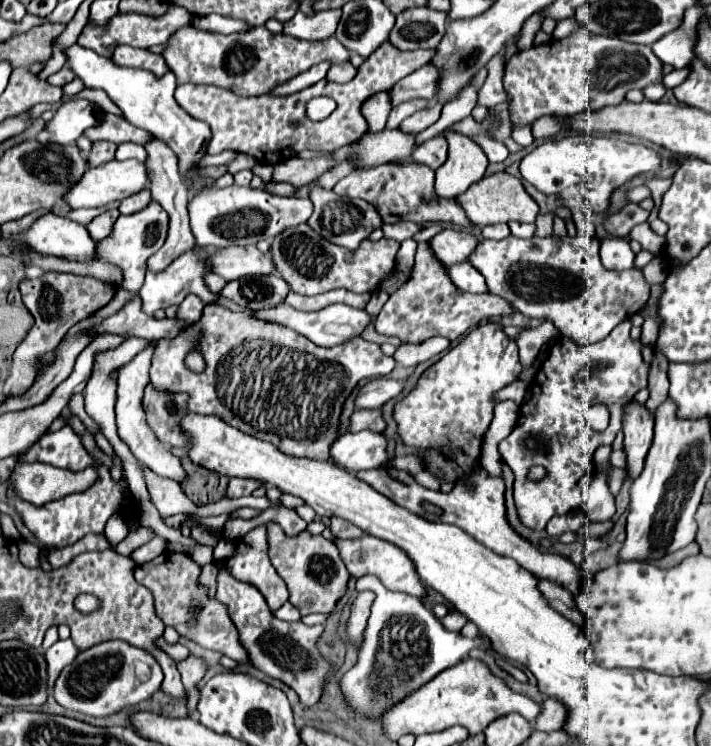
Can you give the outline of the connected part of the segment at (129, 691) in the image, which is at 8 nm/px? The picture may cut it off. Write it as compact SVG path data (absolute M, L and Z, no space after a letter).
M125 640L101 642L89 650L77 654L77 658L65 666L55 680L53 698L69 710L77 710L89 716L111 716L147 700L153 692L159 690L163 680L161 666L157 660Z

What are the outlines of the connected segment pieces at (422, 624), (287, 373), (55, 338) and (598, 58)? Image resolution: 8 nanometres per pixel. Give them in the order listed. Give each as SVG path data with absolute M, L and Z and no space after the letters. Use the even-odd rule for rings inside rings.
M377 576L357 578L357 590L373 590L377 594L357 656L357 664L339 678L339 690L353 714L367 720L381 720L387 708L419 690L441 670L467 658L473 648L487 650L491 642L485 636L463 638L459 632L445 630L419 598L383 588Z
M207 304L201 320L191 330L179 334L173 340L157 342L151 362L151 382L157 390L187 392L191 412L205 416L223 416L223 420L227 420L227 424L231 424L233 428L275 444L275 448L279 448L283 454L327 460L329 448L335 442L341 406L349 392L357 386L359 380L387 376L393 368L393 356L385 356L379 344L367 342L363 338L347 340L333 348L321 348L285 326L251 320L223 306ZM193 344L199 344L207 362L207 368L201 374L189 372L183 364L183 356Z
M45 272L39 280L23 280L19 284L23 302L27 310L33 314L35 324L29 330L27 338L17 346L12 358L11 373L4 383L5 395L19 395L26 392L33 384L37 372L37 362L43 352L51 352L55 344L67 334L71 324L77 324L85 314L95 312L101 308L109 294L115 294L115 286L95 280L91 276L75 276L75 274L63 274L63 272Z
M579 28L569 38L551 40L541 46L533 46L529 50L517 52L505 66L503 84L509 94L509 110L513 124L535 122L541 116L575 116L585 110L599 110L605 106L617 106L625 100L625 94L631 88L647 88L649 84L661 78L661 62L651 52L651 46L629 44L617 38L607 38L593 34L587 28Z

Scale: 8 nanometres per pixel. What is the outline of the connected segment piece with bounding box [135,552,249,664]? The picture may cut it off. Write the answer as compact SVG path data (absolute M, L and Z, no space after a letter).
M163 552L155 560L135 568L135 580L153 592L155 610L165 626L175 628L179 636L193 640L203 648L217 650L241 664L247 664L247 652L237 638L237 628L227 614L227 606L209 596L209 588L199 584L199 574L201 566L181 552Z

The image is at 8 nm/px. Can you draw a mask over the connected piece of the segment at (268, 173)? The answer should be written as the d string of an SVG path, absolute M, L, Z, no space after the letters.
M257 162L257 164L251 168L251 172L253 172L255 176L259 176L259 178L267 184L267 182L271 182L271 176L273 176L273 166L271 166L271 164L261 164L261 162Z

